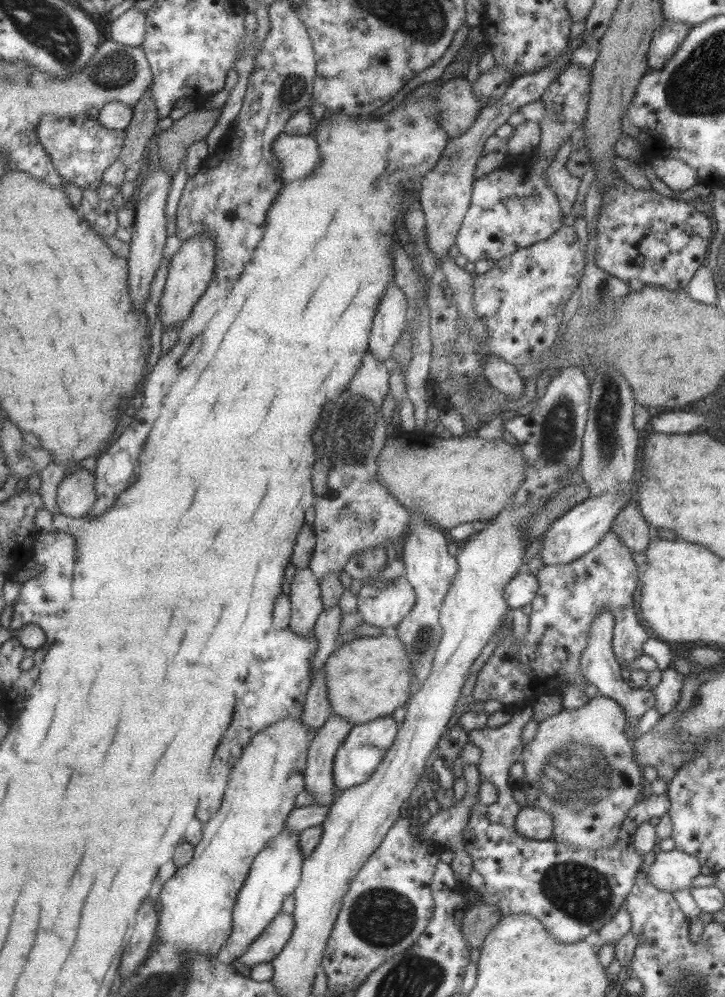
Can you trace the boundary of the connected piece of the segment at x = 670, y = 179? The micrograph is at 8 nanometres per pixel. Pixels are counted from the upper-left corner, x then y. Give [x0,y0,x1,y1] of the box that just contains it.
[648,156,701,192]

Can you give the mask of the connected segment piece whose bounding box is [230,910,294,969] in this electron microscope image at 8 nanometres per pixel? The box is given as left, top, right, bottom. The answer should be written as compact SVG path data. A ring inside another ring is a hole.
M280 910L269 925L257 935L257 938L249 944L249 947L242 952L239 957L230 961L230 964L235 967L247 966L251 969L253 964L261 962L269 962L275 958L276 954L281 952L287 940L289 940L291 931L293 930L294 920L292 914L287 914Z

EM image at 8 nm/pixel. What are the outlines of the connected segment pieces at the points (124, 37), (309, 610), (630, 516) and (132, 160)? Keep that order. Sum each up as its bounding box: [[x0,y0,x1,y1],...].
[[109,7,145,48],[287,568,323,635],[609,496,653,554],[118,88,159,169]]

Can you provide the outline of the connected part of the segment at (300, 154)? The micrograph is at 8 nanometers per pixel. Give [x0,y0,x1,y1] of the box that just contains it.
[272,132,321,183]

